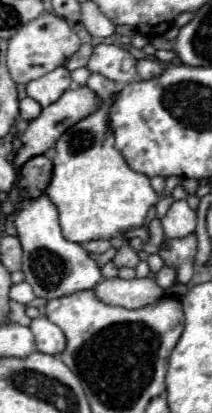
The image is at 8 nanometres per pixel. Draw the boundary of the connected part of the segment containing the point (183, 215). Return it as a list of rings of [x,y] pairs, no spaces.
[[[186,200],[174,202],[166,212],[166,216],[162,218],[162,228],[168,240],[190,236],[196,230],[196,212],[190,210]]]

